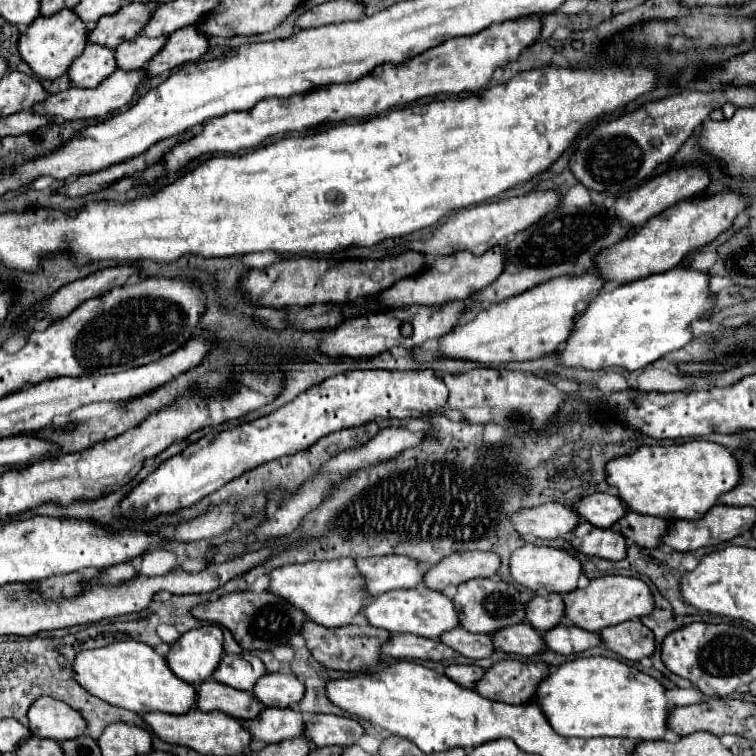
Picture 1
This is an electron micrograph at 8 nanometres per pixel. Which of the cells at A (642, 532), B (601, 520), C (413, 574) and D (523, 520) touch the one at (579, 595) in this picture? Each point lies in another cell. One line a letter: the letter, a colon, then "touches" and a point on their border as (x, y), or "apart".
A: apart
B: apart
C: apart
D: apart

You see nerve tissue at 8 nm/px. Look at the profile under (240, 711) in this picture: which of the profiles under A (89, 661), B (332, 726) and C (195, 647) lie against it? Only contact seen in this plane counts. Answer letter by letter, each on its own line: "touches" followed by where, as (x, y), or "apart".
A: touches (195, 698)
B: apart
C: touches (204, 680)

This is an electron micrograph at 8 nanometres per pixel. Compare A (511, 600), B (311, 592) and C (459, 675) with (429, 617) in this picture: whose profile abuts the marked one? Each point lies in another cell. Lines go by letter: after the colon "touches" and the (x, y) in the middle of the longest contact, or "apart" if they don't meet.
A: touches (456, 610)
B: touches (364, 603)
C: apart

